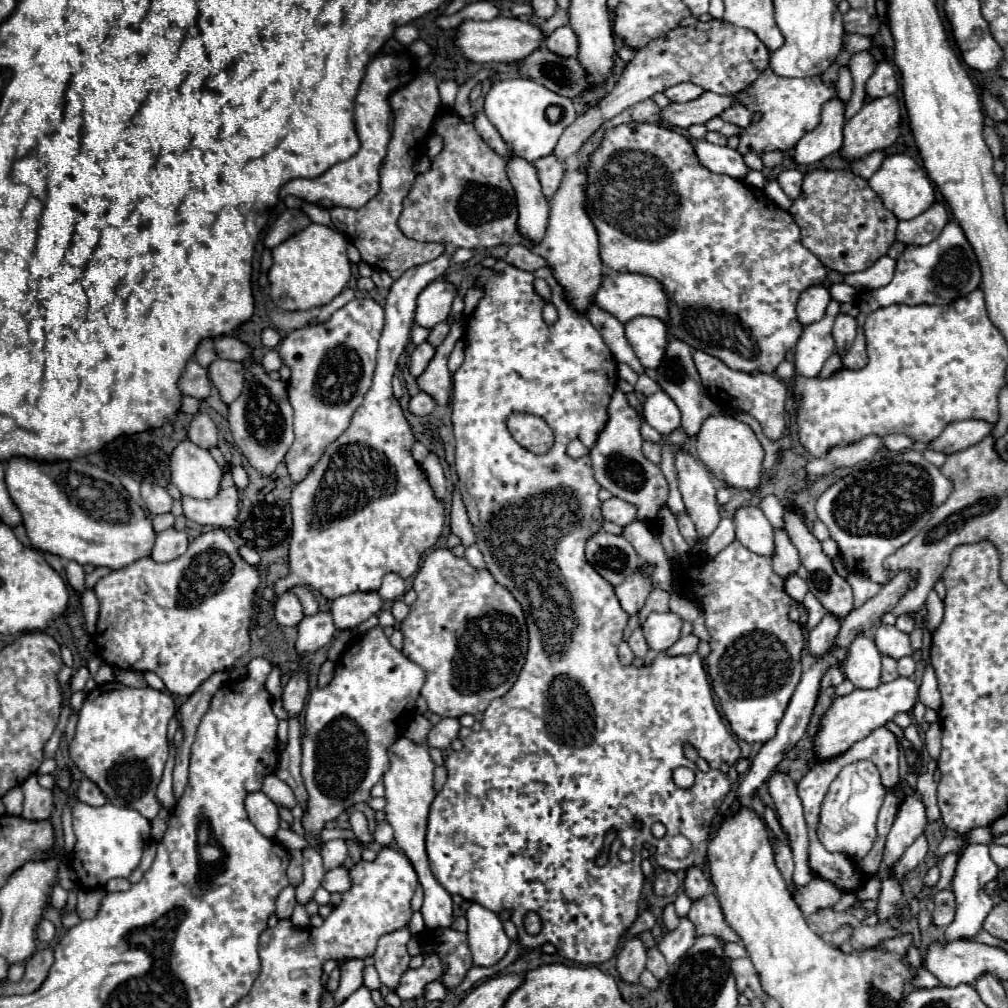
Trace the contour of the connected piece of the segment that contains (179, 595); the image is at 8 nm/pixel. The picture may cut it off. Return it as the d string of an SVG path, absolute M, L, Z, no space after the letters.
M213 529L213 531L207 531L203 535L199 535L195 541L189 543L189 549L185 555L169 561L169 563L157 563L153 561L151 557L145 557L145 559L139 559L119 571L113 571L111 575L103 577L97 581L95 585L95 593L97 593L97 599L99 599L99 619L97 619L97 631L93 633L93 645L95 645L95 653L111 667L119 667L119 669L125 669L125 671L153 671L157 673L167 691L171 695L181 695L181 697L189 697L203 681L207 681L213 673L217 671L225 671L225 669L231 669L233 663L243 655L247 653L249 649L249 627L251 627L251 619L253 619L253 595L255 595L255 589L259 585L259 573L255 567L247 565L235 543L227 537L227 533L223 529Z

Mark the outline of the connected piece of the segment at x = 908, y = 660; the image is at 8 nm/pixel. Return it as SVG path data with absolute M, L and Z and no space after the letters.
M909 655L909 657L901 657L897 661L897 671L899 675L905 675L905 677L911 677L915 673L915 659Z

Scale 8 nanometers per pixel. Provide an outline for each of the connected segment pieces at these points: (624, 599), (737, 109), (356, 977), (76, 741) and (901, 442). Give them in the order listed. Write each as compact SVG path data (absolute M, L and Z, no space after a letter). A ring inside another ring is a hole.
M637 567L633 575L627 575L625 581L615 587L615 595L627 615L637 615L637 611L645 605L651 591L651 575L647 575L643 567Z
M733 103L731 107L727 107L721 115L719 115L723 121L729 121L729 123L735 123L735 125L739 125L739 127L747 127L747 125L751 125L751 117L753 117L753 113L749 111L749 109L745 109L743 105L739 105L739 103Z
M351 959L341 965L341 981L335 991L335 1005L341 1005L363 985L363 967L365 965L361 959Z
M119 681L97 685L91 693L87 693L87 699L79 711L75 737L69 743L69 755L73 763L77 765L77 769L101 789L107 803L135 809L143 817L153 819L161 809L155 797L155 791L157 791L157 785L161 781L163 767L167 761L167 751L169 751L167 725L173 715L175 715L175 701L169 693L155 691L151 687L131 689Z
M891 433L889 437L887 437L887 435L883 437L883 445L885 445L887 449L891 449L891 451L909 449L913 443L915 443L915 441L913 441L911 437L907 437L907 435L895 435L895 433Z

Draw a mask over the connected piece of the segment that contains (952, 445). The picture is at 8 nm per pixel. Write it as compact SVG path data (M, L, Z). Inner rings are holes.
M965 419L947 425L947 429L929 445L935 451L943 453L957 453L961 449L967 449L979 441L983 441L991 433L993 425L983 419Z

